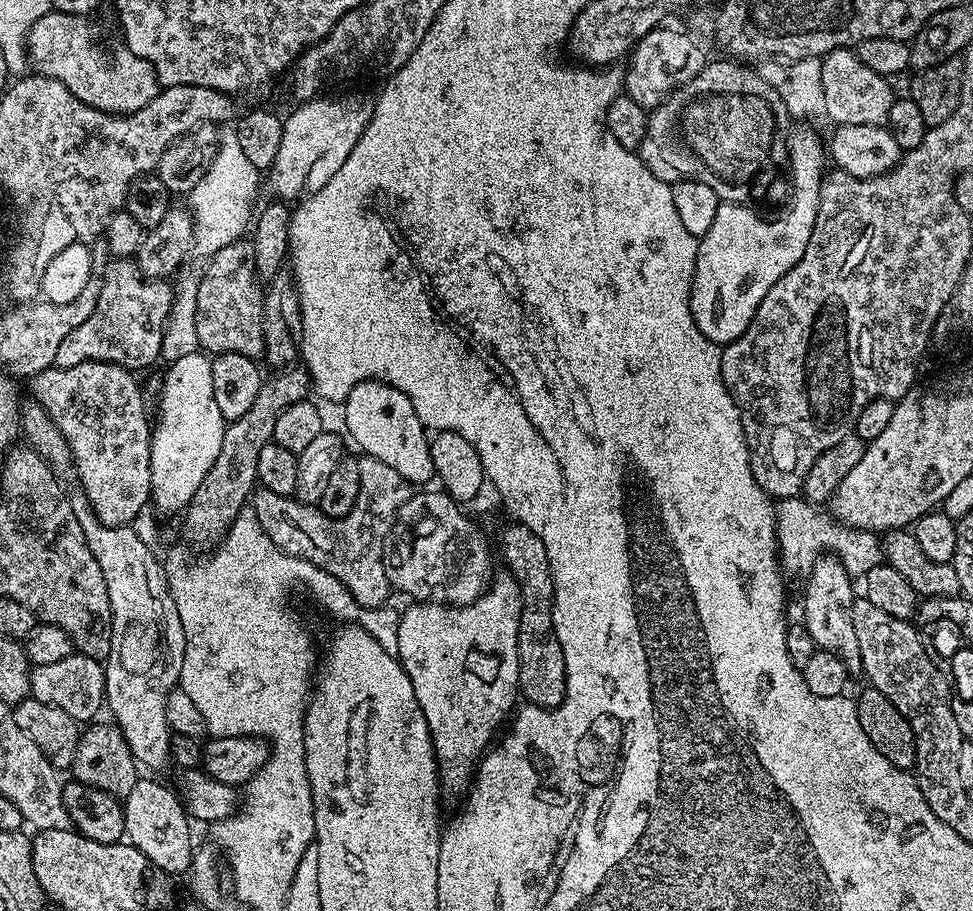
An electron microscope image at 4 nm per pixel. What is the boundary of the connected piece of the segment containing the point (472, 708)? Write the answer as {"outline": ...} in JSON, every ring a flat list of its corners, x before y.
{"outline":[[510,574,503,575,497,575,472,604,409,603,412,605,401,614,400,624,395,625,398,638,395,655,414,686,414,698,418,698,422,714,426,714,440,782,447,791,449,788,452,792,460,792,464,787,465,791,473,783,474,773,493,743,492,735,501,731,500,723,504,715,506,720,513,711,512,703,518,700,518,618,522,610,520,583]]}

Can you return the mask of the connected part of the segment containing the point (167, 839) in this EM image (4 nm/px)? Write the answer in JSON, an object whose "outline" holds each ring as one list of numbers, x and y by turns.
{"outline":[[137,779,134,790,123,797,124,835,127,843,133,844,156,868,163,872,177,874,187,873,194,859,192,848,192,828,190,817,182,803,168,788,163,788,156,780]]}

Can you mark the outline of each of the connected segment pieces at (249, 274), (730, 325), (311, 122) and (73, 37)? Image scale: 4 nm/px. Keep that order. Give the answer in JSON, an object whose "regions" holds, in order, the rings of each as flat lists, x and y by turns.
{"regions":[[[241,238,218,250,207,261,204,273,198,276,197,342,208,354,229,352,259,361,264,355,262,306,264,288,256,273,254,246,251,239]],[[800,132,791,137,788,164,792,168,792,188,796,191,796,201,792,204,788,216,781,220,767,220,755,212,755,207,748,204,730,204,722,202,718,206,718,214,714,214,714,222,710,230,699,237,698,258,692,279,692,297,690,310,698,330,706,334,716,345,723,346,732,340,737,340,750,326,756,313,756,307,766,298,770,286,778,282,802,258,806,250,806,242,810,242,810,234,814,230,814,222,820,209,820,185,826,175,826,148,812,132]],[[327,96,297,103,289,116,283,117,282,146,278,146,278,158,267,169,268,188,277,201,299,202,314,194,338,174,342,162,350,158,350,150,362,138,362,130,372,117,371,99,364,96]],[[49,10,42,18,38,18,38,22,34,22,26,37,26,56,31,67,33,64,36,67,33,69,39,75,49,76,62,82,62,86,66,86,70,94,78,98,78,102,86,102,86,106,94,106,94,110,109,112,112,116,129,116,132,112,142,110,142,106,146,106,146,102,154,102,154,98,162,90,155,70,148,62,138,58,129,48,123,46,117,46,112,56,107,56,99,38,96,37,96,28,91,24,92,22,86,16,55,10]]]}

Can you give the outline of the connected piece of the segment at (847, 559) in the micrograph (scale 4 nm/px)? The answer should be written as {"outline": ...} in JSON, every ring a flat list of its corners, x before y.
{"outline":[[800,496,783,497,775,505,775,509,776,547,781,569,789,577,803,577,811,572,817,560,825,554,831,554,840,560,848,575,853,578,862,578,882,562,882,544,877,533,861,532,859,528,850,528,827,515,824,517,820,513,823,511,817,510]]}

